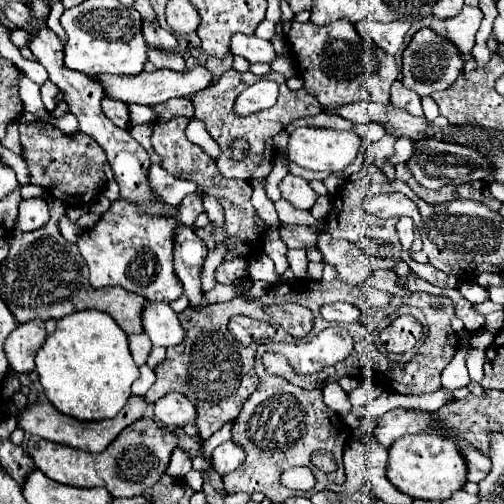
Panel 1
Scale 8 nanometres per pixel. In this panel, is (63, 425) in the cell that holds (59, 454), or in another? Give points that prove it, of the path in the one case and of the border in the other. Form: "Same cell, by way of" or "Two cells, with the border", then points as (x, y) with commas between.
Two cells, with the border (32, 435), (41, 436), (44, 440), (64, 444), (64, 446), (100, 453), (106, 450), (120, 435), (120, 432), (123, 432), (130, 424), (143, 417)

